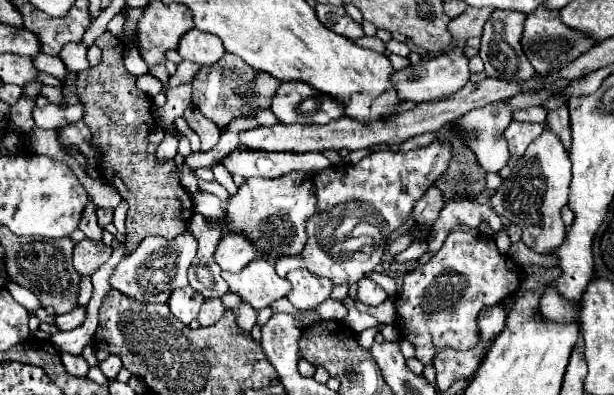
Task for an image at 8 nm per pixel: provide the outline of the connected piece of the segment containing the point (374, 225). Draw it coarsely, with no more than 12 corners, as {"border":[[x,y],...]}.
{"border":[[450,145],[314,173],[306,269],[358,283],[446,171]]}

